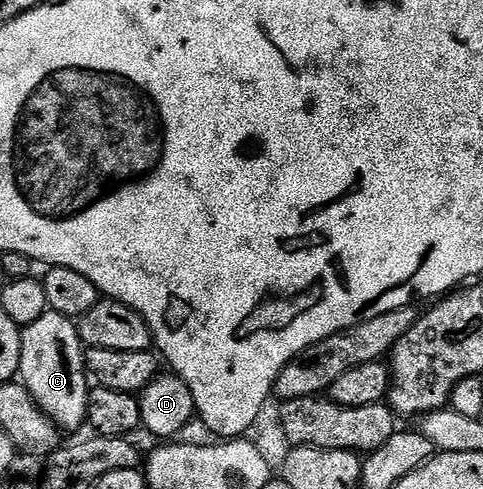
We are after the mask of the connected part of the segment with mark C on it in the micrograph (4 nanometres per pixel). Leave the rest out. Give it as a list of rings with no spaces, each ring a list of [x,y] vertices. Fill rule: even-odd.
[[[44,312],[38,320],[21,328],[19,383],[65,434],[84,429],[87,424],[91,380],[85,367],[85,354],[77,324],[63,314]]]

